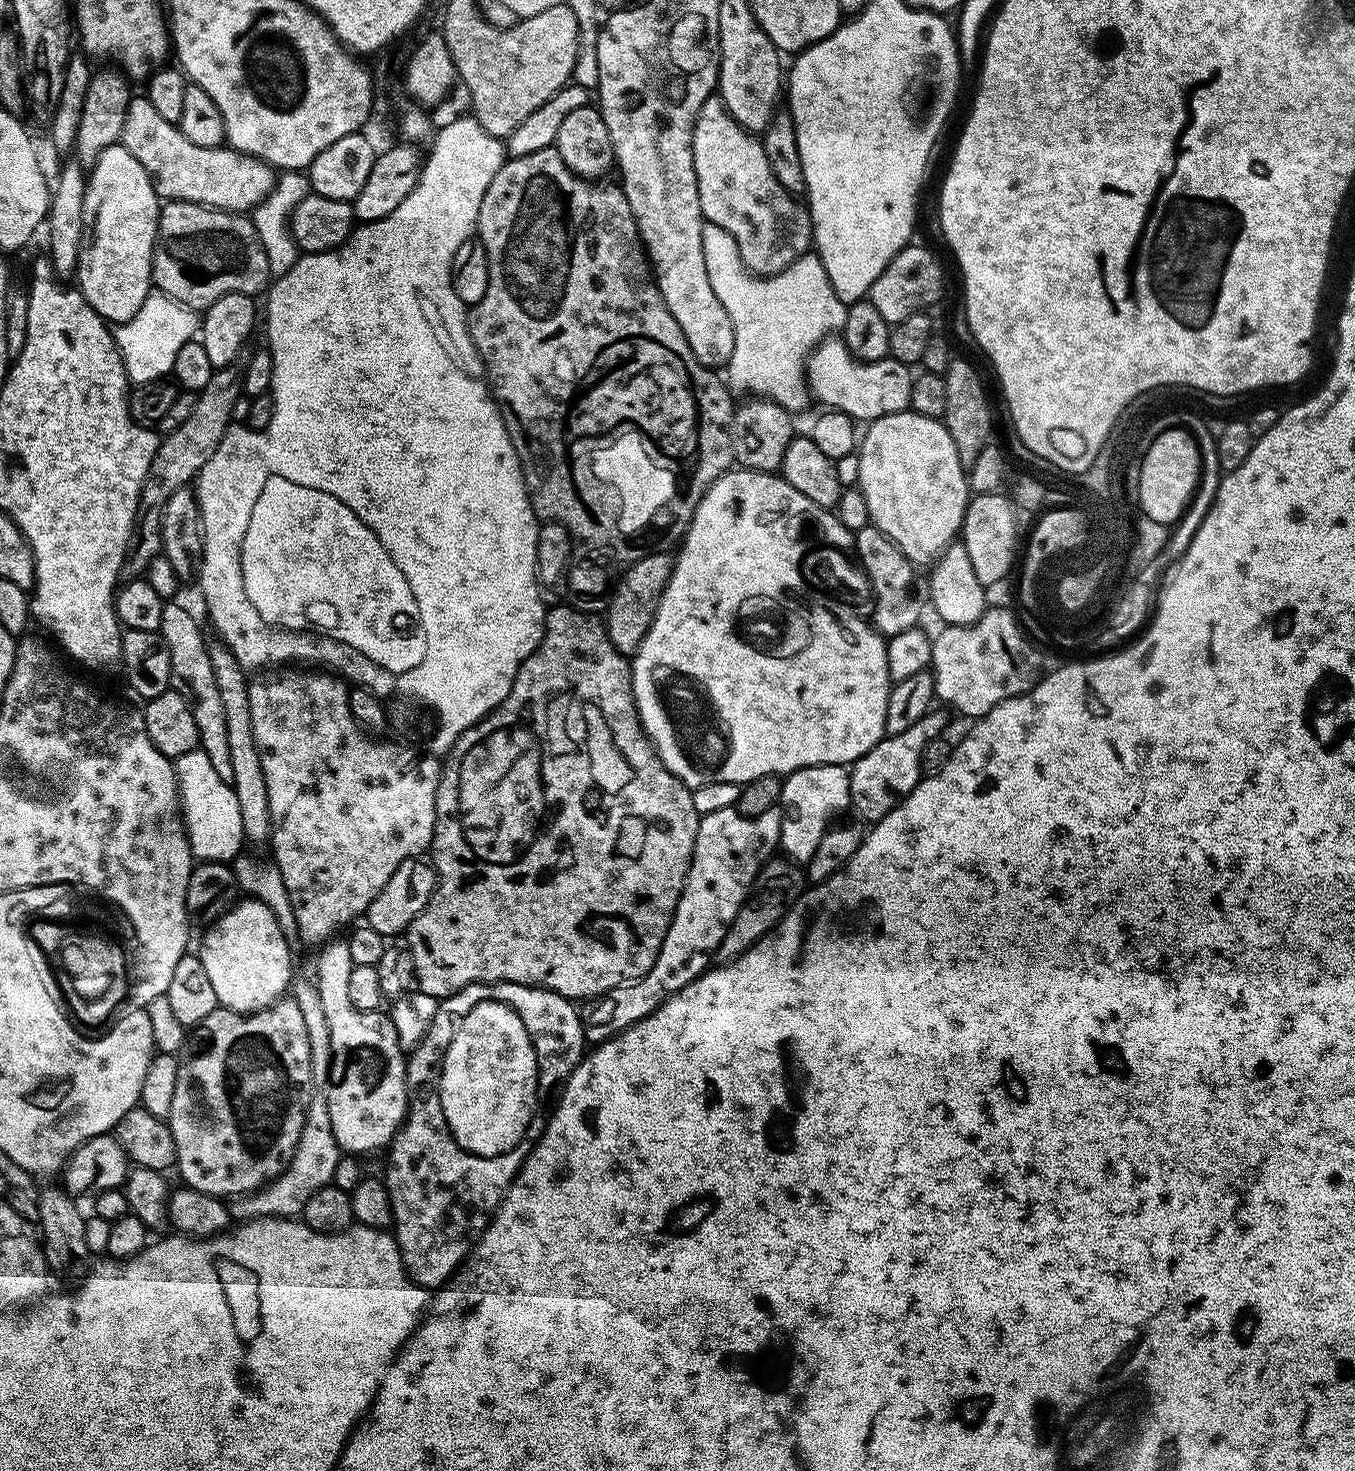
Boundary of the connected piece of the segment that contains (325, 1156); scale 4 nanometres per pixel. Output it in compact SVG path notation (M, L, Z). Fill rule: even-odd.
M323 1094L313 1095L311 1102L308 1104L308 1120L304 1124L302 1138L298 1138L298 1146L294 1150L294 1158L286 1166L286 1170L277 1180L273 1180L271 1184L266 1184L263 1188L251 1194L245 1194L233 1199L228 1204L229 1214L231 1214L233 1221L236 1222L263 1220L265 1216L279 1216L281 1218L299 1217L304 1211L306 1202L310 1202L310 1198L314 1198L314 1194L318 1194L318 1190L322 1190L332 1183L334 1170L338 1166L341 1155L338 1142L334 1138L334 1126L330 1126L330 1110L326 1106L326 1098Z

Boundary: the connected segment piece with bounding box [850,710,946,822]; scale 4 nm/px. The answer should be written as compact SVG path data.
M930 710L910 730L893 736L885 735L883 740L869 750L862 759L851 765L850 790L852 791L851 807L855 810L861 821L875 822L886 818L890 810L894 810L904 797L916 789L922 779L920 759L922 750L932 739L942 736L945 728L946 716L937 710Z

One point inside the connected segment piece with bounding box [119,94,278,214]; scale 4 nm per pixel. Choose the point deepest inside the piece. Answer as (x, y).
(222, 177)

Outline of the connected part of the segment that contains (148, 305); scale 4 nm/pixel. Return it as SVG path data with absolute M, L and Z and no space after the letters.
M159 290L149 291L138 312L125 324L117 324L114 328L116 345L129 381L139 386L165 379L171 373L174 358L178 358L178 350L182 350L197 332L197 309L187 308Z

